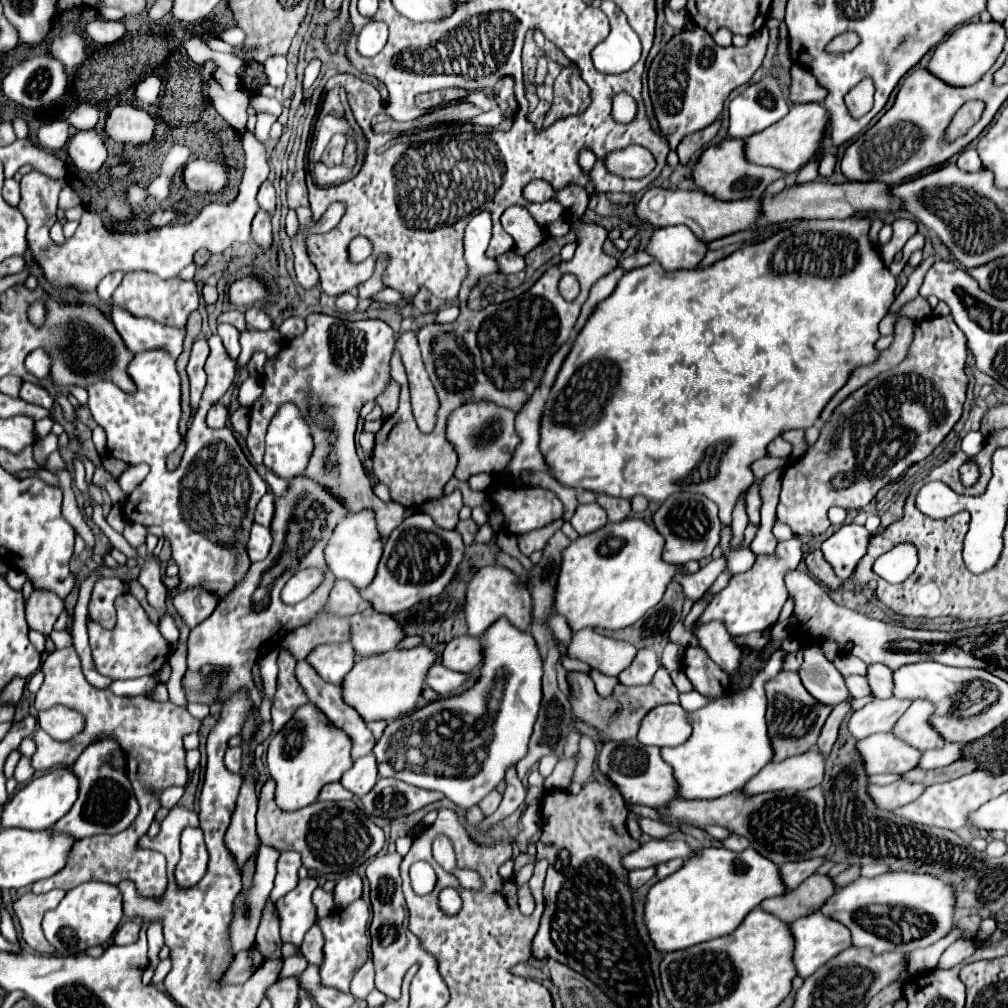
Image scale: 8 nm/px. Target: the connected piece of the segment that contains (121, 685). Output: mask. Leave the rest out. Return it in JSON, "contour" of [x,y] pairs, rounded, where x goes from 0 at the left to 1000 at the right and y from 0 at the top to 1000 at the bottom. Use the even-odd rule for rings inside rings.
{"contour":[[[139,672],[139,674],[131,674],[131,676],[111,676],[107,680],[107,686],[111,686],[113,689],[151,689],[153,682],[159,676],[155,672]]]}

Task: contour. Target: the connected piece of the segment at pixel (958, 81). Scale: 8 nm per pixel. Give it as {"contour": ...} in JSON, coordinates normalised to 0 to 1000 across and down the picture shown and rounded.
{"contour":[[[964,21],[958,23],[954,27],[950,27],[944,35],[940,35],[927,51],[921,70],[925,70],[931,78],[938,80],[940,84],[948,84],[948,86],[960,86],[962,82],[968,82],[990,59],[990,55],[994,53],[998,41],[998,31],[992,23],[988,21]]]}

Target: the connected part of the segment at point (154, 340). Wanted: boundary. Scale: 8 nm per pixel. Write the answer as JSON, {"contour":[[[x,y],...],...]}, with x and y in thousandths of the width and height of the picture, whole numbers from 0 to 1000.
{"contour":[[[115,303],[111,305],[111,320],[131,352],[137,352],[139,348],[163,346],[173,356],[177,356],[181,350],[181,338],[185,328],[153,320],[151,316],[133,314]]]}

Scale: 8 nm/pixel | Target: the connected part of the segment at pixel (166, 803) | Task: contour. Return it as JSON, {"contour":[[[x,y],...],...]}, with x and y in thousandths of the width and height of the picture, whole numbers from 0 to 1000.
{"contour":[[[167,781],[163,785],[157,785],[157,795],[161,801],[171,803],[173,799],[177,799],[181,789],[183,789],[183,781]]]}

